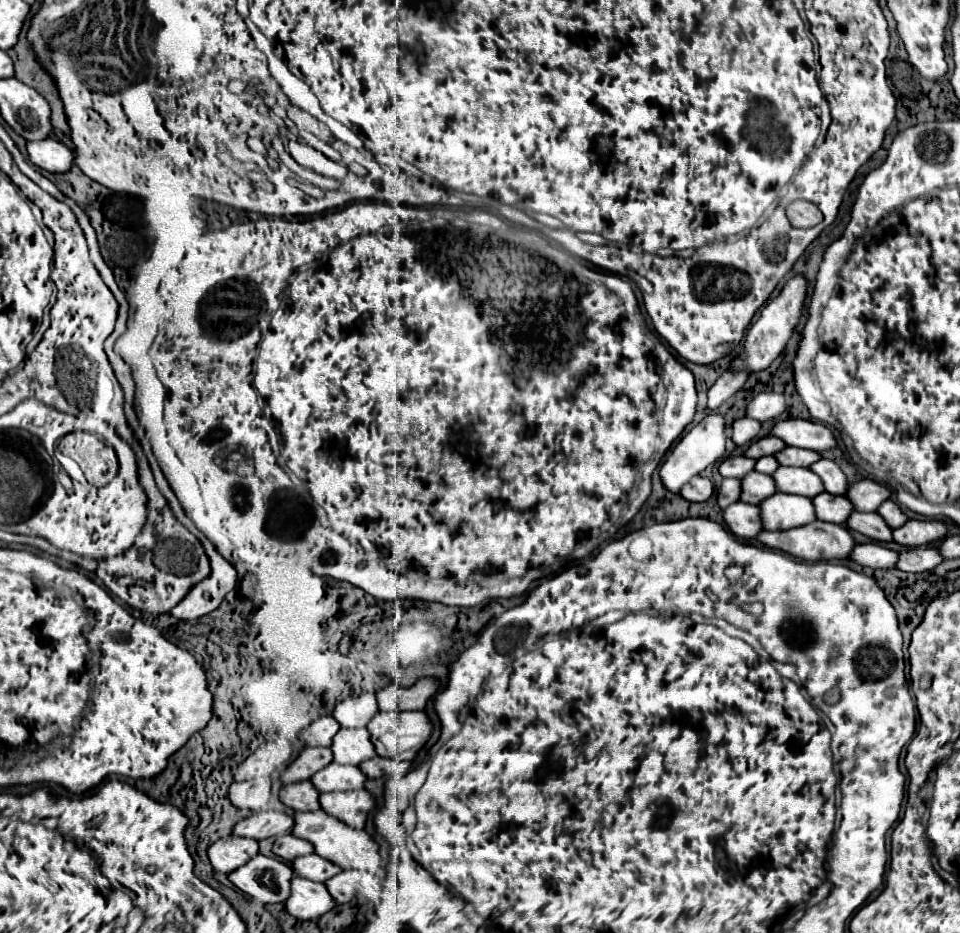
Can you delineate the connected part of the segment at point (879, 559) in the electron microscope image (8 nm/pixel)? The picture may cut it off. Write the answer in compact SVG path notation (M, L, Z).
M867 543L867 545L855 545L855 551L851 553L851 559L863 567L871 569L891 569L897 567L899 553L891 551L883 545L877 543Z

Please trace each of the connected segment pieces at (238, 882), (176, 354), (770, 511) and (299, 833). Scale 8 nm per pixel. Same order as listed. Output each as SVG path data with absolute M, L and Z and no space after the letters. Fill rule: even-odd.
M255 855L251 861L229 873L229 881L261 903L283 903L289 897L291 867L283 861Z
M367 201L354 202L345 207L343 211L337 213L327 213L317 219L309 219L303 223L297 221L285 221L285 219L259 219L255 223L239 223L231 225L229 229L223 231L209 231L201 237L195 249L191 249L191 265L185 267L179 287L167 303L167 321L161 323L159 333L155 337L155 343L151 345L151 357L153 365L157 369L159 379L167 387L167 403L165 403L165 425L169 431L169 441L175 447L179 459L183 465L187 465L201 487L205 509L203 523L195 523L196 527L205 533L208 539L218 549L224 548L231 555L224 555L224 558L232 563L240 578L243 579L247 572L255 574L258 577L258 586L255 587L253 599L257 601L261 594L265 594L265 565L255 567L249 571L249 565L243 559L259 559L259 553L281 553L281 559L269 559L269 567L287 563L287 565L299 565L307 567L315 575L321 573L321 569L337 569L337 581L347 581L367 593L371 593L375 599L385 599L385 601L401 601L401 599L415 599L426 602L443 603L443 605L457 605L457 607L475 607L487 599L497 599L497 597L515 597L527 591L527 587L533 581L539 581L543 577L549 577L551 573L559 573L567 569L573 561L585 559L599 549L599 545L608 539L611 539L617 533L617 529L625 526L639 512L639 507L643 501L648 499L652 491L652 474L657 469L661 459L673 445L673 441L683 433L683 429L693 421L695 407L697 407L697 391L695 391L695 379L693 373L681 365L673 355L671 355L671 379L665 375L665 363L669 359L669 351L661 343L661 339L655 335L651 341L651 331L645 327L645 321L641 317L635 293L627 281L623 281L617 275L611 273L597 273L585 267L581 261L571 257L565 249L555 249L543 235L531 233L529 229L519 229L507 221L503 221L497 215L473 209L473 211L451 211L451 209L441 209L441 207L431 207L431 209L417 209L417 207L399 207L399 217L395 213L395 205L389 203ZM255 359L257 359L257 385L261 387L261 395L265 399L263 411L257 405L257 393L253 387L253 370L255 369ZM219 441L229 443L243 443L249 445L255 457L255 475L243 477L235 473L225 473L213 457L219 451Z
M775 493L767 497L759 507L767 531L785 531L817 521L811 499L799 495Z
M323 809L307 811L307 813L295 813L295 825L293 825L291 833L299 839L313 843L317 855L333 861L341 869L369 869L371 865L375 867L381 863L379 845L369 837L367 831L353 829L353 827L341 823L339 819L335 819L333 815L327 815Z

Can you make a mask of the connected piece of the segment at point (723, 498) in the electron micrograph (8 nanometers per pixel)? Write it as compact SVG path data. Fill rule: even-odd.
M723 479L717 495L717 503L721 509L727 509L731 503L739 501L741 497L741 481L739 479Z

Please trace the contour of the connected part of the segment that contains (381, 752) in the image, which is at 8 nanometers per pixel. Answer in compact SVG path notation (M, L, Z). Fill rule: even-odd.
M401 711L397 713L397 727L393 731L393 715L377 713L369 723L371 741L379 757L397 761L415 759L433 733L433 723L427 711ZM379 715L379 721L377 721Z

